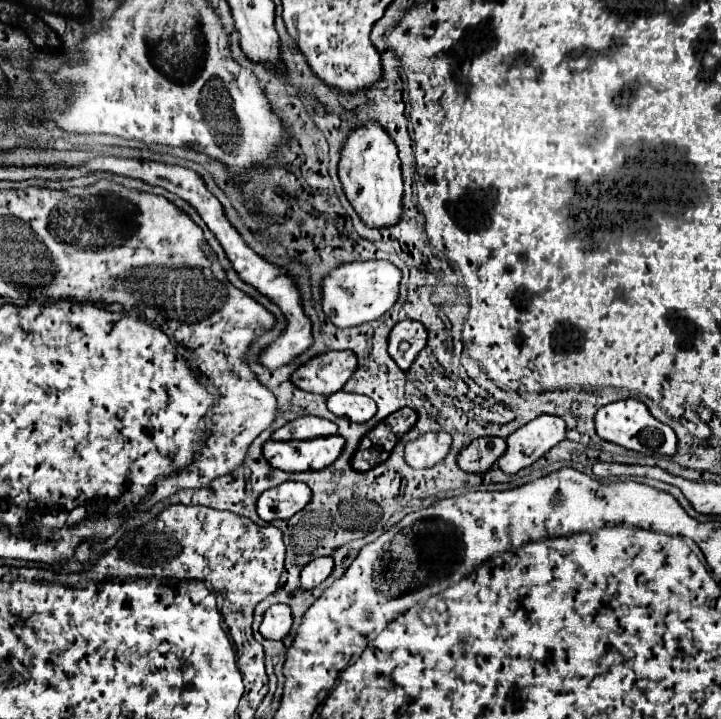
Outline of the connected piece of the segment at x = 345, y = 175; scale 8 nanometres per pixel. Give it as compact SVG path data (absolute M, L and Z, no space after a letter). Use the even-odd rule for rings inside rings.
M378 124L358 126L346 140L342 148L342 158L338 166L338 176L344 186L348 202L354 206L358 216L368 228L392 228L402 220L402 172L398 148L390 136Z

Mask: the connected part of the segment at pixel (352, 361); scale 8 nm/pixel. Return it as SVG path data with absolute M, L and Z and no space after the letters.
M350 350L326 352L300 366L292 374L292 382L302 390L330 396L342 390L342 386L356 372L356 368L358 358Z

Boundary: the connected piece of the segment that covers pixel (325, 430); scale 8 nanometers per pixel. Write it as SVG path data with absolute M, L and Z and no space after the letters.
M302 416L278 428L272 434L272 438L274 440L312 440L320 436L332 436L336 432L338 432L338 426L330 420L324 420L318 416Z

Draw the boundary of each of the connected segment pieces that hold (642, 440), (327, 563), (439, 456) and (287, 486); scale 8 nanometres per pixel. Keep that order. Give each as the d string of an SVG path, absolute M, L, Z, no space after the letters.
M634 398L618 400L600 408L600 412L596 412L596 432L600 438L608 442L620 444L628 450L636 450L648 456L674 456L678 452L678 438L674 430L668 424L662 424L660 420L656 420L648 412L648 408Z
M316 558L316 560L312 560L312 562L302 570L302 574L300 574L302 588L304 588L304 590L316 588L318 584L322 584L322 582L332 574L332 568L334 568L332 558Z
M444 430L428 432L418 440L406 444L404 458L412 468L432 468L448 456L450 446L452 446L452 436L448 432Z
M282 482L270 490L266 490L258 498L258 516L266 522L272 520L288 520L296 512L304 510L310 502L312 492L304 482Z

